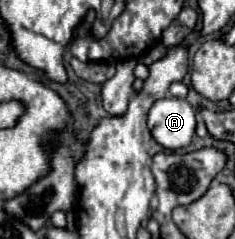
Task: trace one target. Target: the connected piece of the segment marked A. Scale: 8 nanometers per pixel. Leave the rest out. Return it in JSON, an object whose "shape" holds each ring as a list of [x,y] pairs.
{"shape":[[[165,96],[151,106],[147,126],[153,138],[167,150],[179,150],[191,144],[195,134],[195,110],[183,98]]]}

